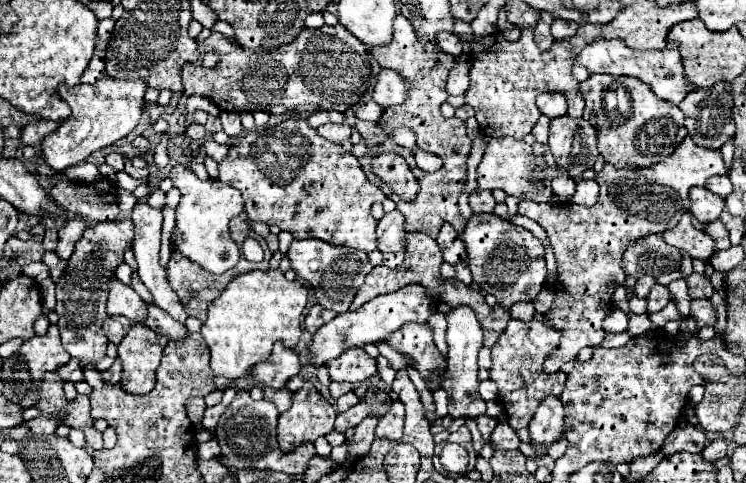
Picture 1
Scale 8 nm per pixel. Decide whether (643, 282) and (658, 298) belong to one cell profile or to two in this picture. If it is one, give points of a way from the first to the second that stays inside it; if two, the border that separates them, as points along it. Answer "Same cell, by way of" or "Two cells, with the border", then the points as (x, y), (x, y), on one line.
Two cells, with the border (646, 300), (646, 297), (648, 297), (649, 292), (652, 290), (652, 287), (657, 282)

